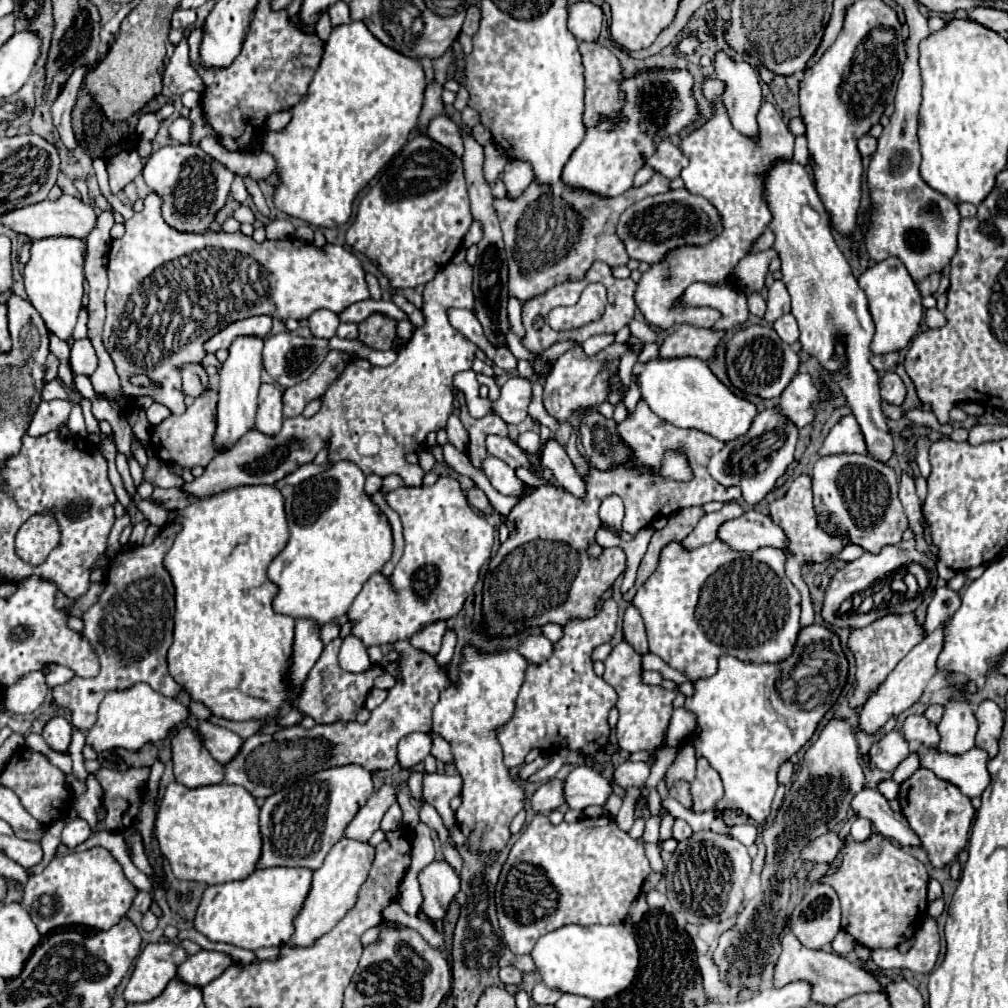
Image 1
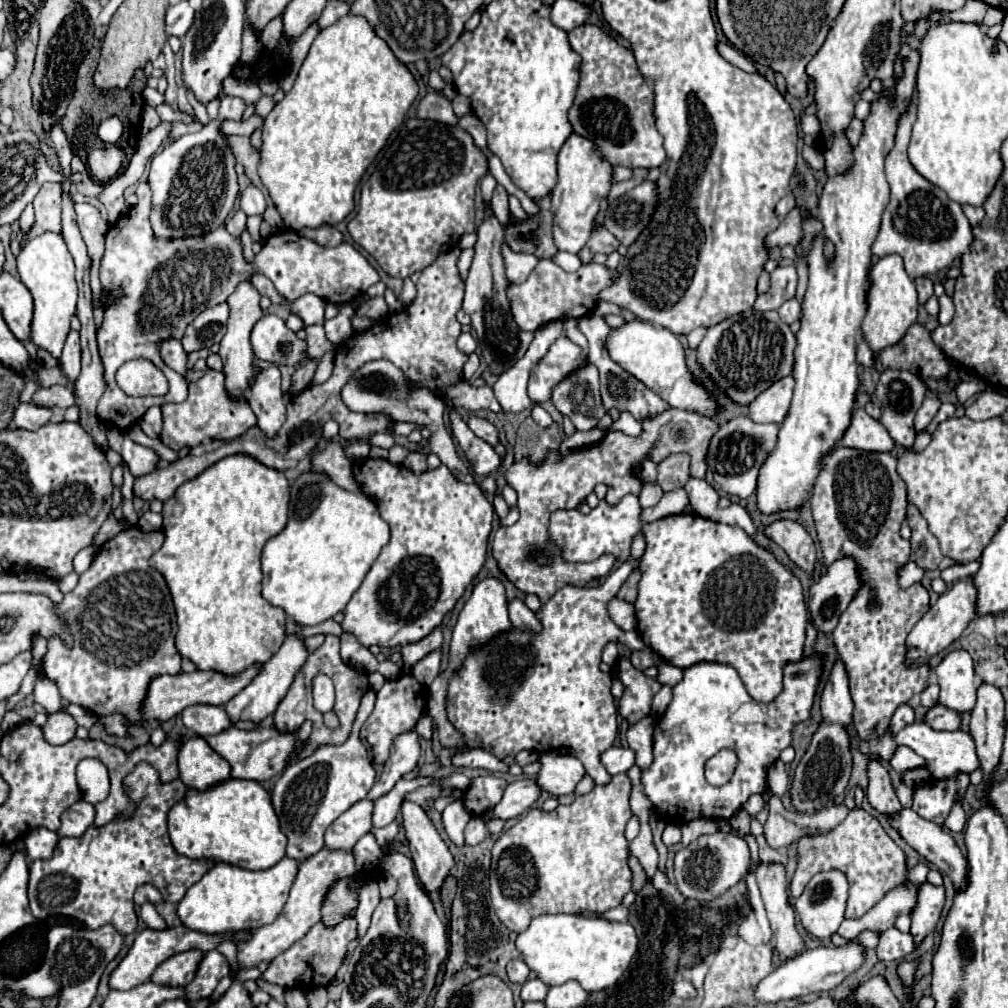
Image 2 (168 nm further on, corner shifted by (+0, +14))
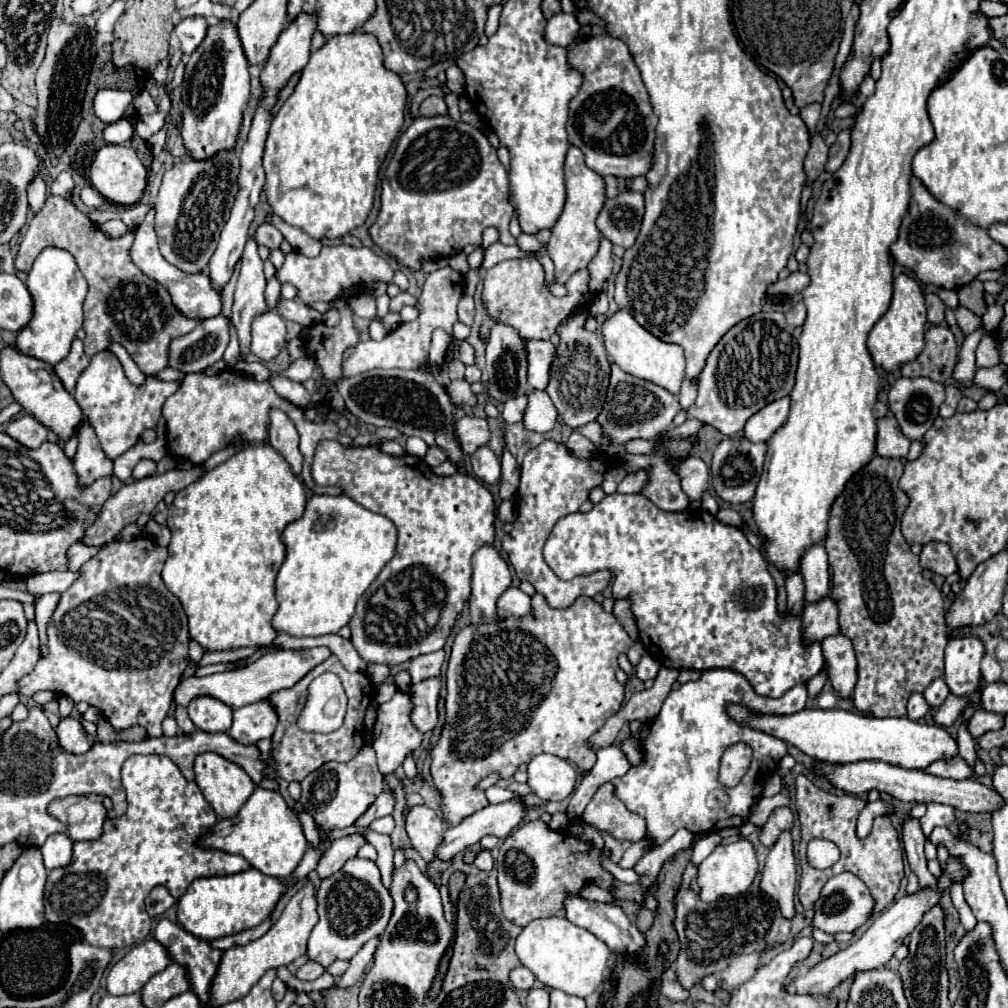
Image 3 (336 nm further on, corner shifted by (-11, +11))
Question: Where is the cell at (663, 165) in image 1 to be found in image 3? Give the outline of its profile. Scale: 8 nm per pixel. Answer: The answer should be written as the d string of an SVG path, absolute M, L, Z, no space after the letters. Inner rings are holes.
M607 33L595 35L587 41L575 43L569 49L567 59L569 59L569 65L583 75L579 93L569 103L569 121L567 121L569 145L581 149L585 155L587 167L597 171L601 177L613 175L619 179L631 179L637 175L645 175L645 171L649 171L649 163L653 157L657 117L653 115L647 89L641 81L641 75L629 55L629 49L625 47L625 43Z

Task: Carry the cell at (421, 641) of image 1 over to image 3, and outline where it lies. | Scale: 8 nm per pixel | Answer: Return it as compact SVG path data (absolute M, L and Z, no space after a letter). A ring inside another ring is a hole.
M433 651L429 655L419 655L417 659L409 661L409 675L411 683L419 683L431 677L437 677L441 673L441 665L445 661L443 651Z

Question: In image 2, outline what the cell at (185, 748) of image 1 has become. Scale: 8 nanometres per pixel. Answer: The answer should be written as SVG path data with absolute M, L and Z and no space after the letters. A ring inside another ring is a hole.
M190 736L182 742L178 770L188 788L210 788L210 784L230 778L230 764L202 736Z

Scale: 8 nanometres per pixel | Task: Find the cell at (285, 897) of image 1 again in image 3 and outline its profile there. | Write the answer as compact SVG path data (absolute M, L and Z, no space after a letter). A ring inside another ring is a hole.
M247 869L225 877L195 879L177 901L177 923L203 941L235 935L237 931L257 927L257 923L261 923L261 919L273 911L277 905L277 895L281 895L281 887L285 885L279 879L263 875L257 869Z

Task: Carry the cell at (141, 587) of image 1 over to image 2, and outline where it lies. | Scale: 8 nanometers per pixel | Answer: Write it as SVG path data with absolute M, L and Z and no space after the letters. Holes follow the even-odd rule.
M138 526L124 528L118 536L108 540L100 550L92 566L80 574L78 586L56 604L56 612L70 624L74 632L74 648L66 648L60 640L48 642L44 660L44 674L56 682L60 696L72 704L86 708L96 716L110 712L122 712L128 720L136 720L136 704L146 696L148 682L154 676L178 674L180 654L174 646L176 636L176 614L170 590L164 576L150 566L150 556L164 544L164 532L142 532Z

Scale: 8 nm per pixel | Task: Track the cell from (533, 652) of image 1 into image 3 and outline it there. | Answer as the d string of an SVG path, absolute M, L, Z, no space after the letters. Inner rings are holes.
M509 587L497 601L497 615L505 617L523 617L531 611L531 597L517 587Z

